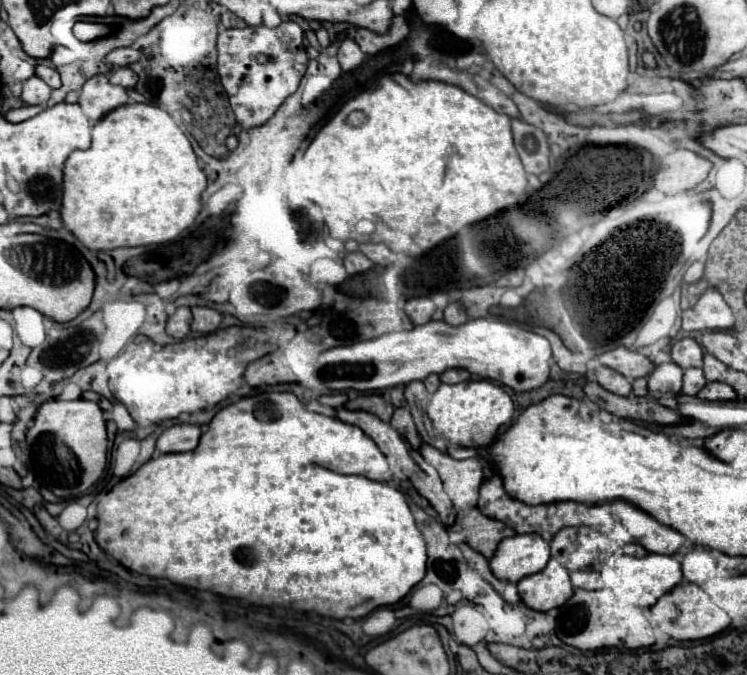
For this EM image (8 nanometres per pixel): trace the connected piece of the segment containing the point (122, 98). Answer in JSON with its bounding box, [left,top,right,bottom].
[78,75,128,123]

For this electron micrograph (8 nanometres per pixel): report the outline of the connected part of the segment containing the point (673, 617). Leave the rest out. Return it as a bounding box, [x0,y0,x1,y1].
[650,583,730,641]

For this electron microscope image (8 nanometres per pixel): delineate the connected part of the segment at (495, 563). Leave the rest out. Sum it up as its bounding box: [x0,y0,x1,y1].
[490,533,550,583]

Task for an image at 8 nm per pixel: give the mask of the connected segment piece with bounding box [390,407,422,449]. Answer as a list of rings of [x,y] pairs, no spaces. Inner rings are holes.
[[[400,407],[400,409],[394,411],[394,417],[392,417],[390,425],[392,425],[398,433],[402,433],[402,435],[410,441],[410,445],[412,445],[414,449],[418,449],[418,447],[422,445],[422,437],[420,437],[420,433],[418,433],[418,429],[416,429],[416,425],[414,425],[414,421],[412,421],[412,415],[410,415],[410,411],[408,411],[406,407]]]

